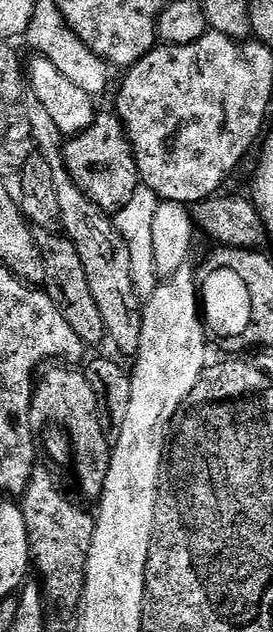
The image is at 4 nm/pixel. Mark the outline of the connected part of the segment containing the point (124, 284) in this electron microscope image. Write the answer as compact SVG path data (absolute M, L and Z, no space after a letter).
M41 108L33 111L31 120L32 135L41 139L38 150L50 161L56 176L56 194L60 196L62 213L61 229L80 252L80 260L84 260L88 286L92 288L92 296L96 300L96 308L100 308L100 316L104 316L106 338L114 341L114 346L120 353L137 355L140 348L144 298L138 283L134 281L130 248L118 231L115 219L107 211L101 210L70 177L64 157L64 136L60 128L56 128L56 120L52 120L52 116Z

